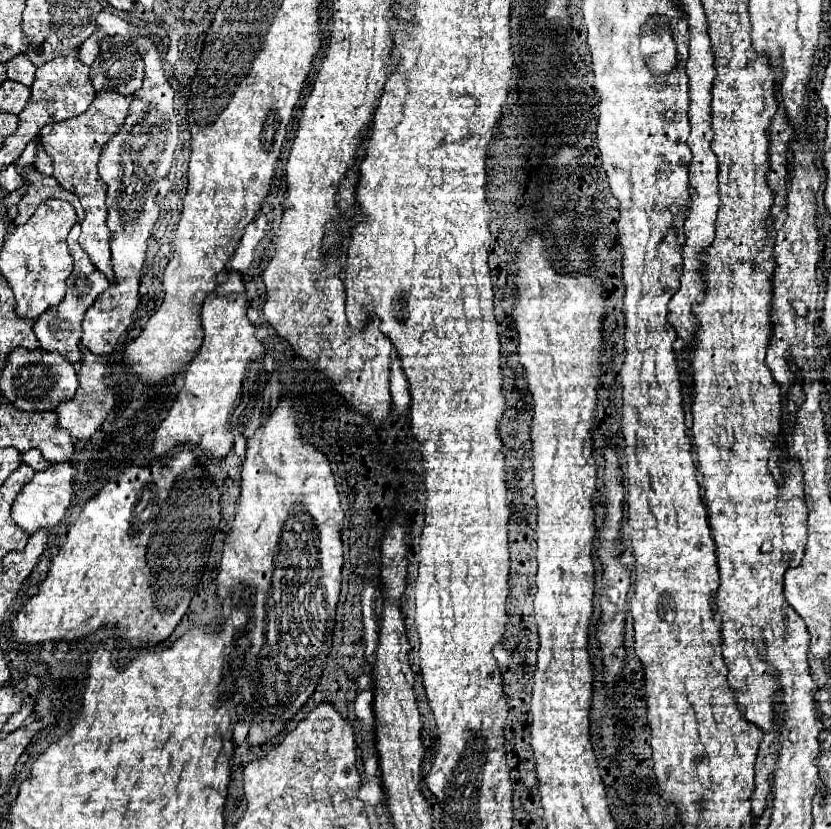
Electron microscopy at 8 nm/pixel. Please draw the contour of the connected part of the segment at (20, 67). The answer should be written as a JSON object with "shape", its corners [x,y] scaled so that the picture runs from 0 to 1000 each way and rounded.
{"shape":[[[20,65],[18,70],[13,70],[8,75],[8,94],[13,97],[20,97],[20,99],[28,99],[32,104],[37,104],[40,99],[40,92],[42,92],[42,77],[32,70],[32,65]]]}

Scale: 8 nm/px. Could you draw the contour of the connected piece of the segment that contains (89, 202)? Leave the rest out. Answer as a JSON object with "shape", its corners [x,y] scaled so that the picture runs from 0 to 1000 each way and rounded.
{"shape":[[[122,111],[114,113],[114,121],[110,123],[107,133],[100,135],[93,142],[85,142],[81,147],[61,150],[59,154],[49,157],[49,171],[54,183],[64,193],[64,212],[69,220],[95,236],[97,248],[102,253],[102,263],[97,268],[97,287],[95,294],[97,299],[107,306],[110,316],[119,328],[124,328],[134,341],[137,334],[136,321],[134,318],[134,304],[131,304],[131,275],[126,270],[129,263],[129,251],[126,251],[126,239],[129,239],[129,224],[124,217],[119,217],[117,207],[117,193],[122,176],[148,152],[148,145],[153,140],[153,130],[158,125],[160,116],[148,116],[141,111]]]}

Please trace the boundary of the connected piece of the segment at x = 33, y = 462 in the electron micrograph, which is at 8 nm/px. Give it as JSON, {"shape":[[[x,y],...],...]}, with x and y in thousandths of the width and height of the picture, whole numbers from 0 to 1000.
{"shape":[[[35,543],[35,545],[28,545],[28,557],[35,560],[42,569],[52,569],[59,565],[59,557],[52,552],[52,548],[47,543]]]}

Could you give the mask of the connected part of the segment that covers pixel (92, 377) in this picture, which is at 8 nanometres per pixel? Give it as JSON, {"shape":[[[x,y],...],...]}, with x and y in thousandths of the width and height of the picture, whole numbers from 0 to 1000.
{"shape":[[[102,425],[100,441],[93,451],[95,454],[95,468],[93,468],[90,478],[83,485],[73,485],[66,495],[69,516],[76,516],[76,519],[85,521],[85,528],[107,528],[107,526],[112,526],[114,519],[119,519],[119,514],[124,511],[126,502],[138,490],[138,473],[126,461],[126,444],[129,444],[129,437],[126,437],[124,429],[114,429],[114,427]]]}

